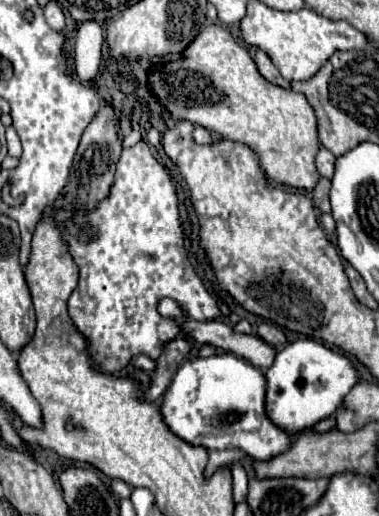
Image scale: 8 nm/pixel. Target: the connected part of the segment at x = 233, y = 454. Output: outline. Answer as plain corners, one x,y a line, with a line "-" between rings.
211,450
205,466
205,478
213,476
219,468
231,468
233,462
243,462
243,458
249,458
243,450

